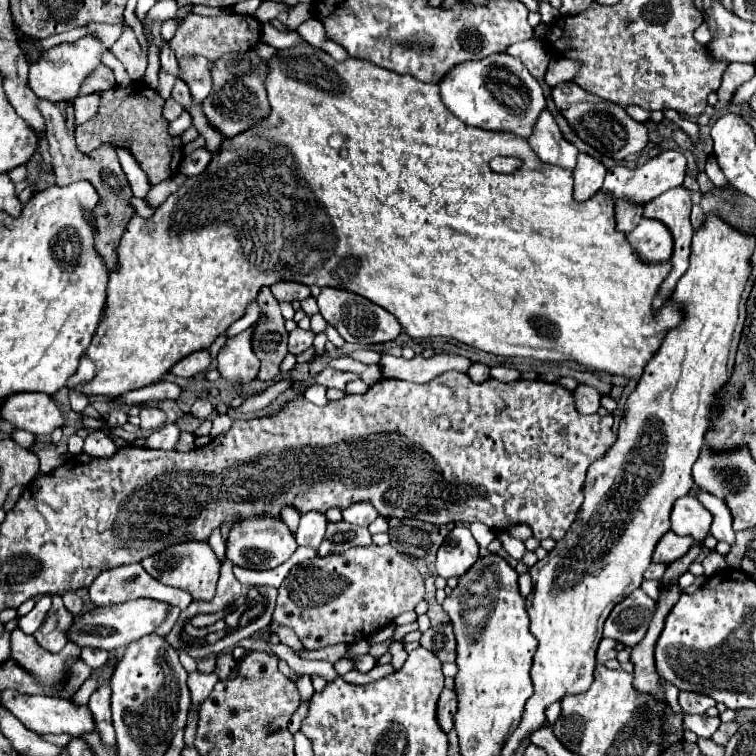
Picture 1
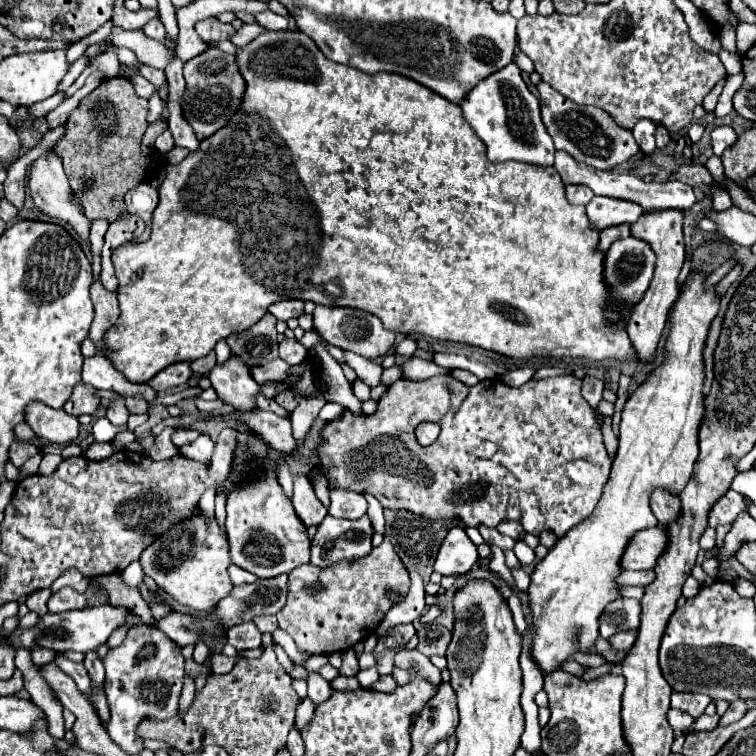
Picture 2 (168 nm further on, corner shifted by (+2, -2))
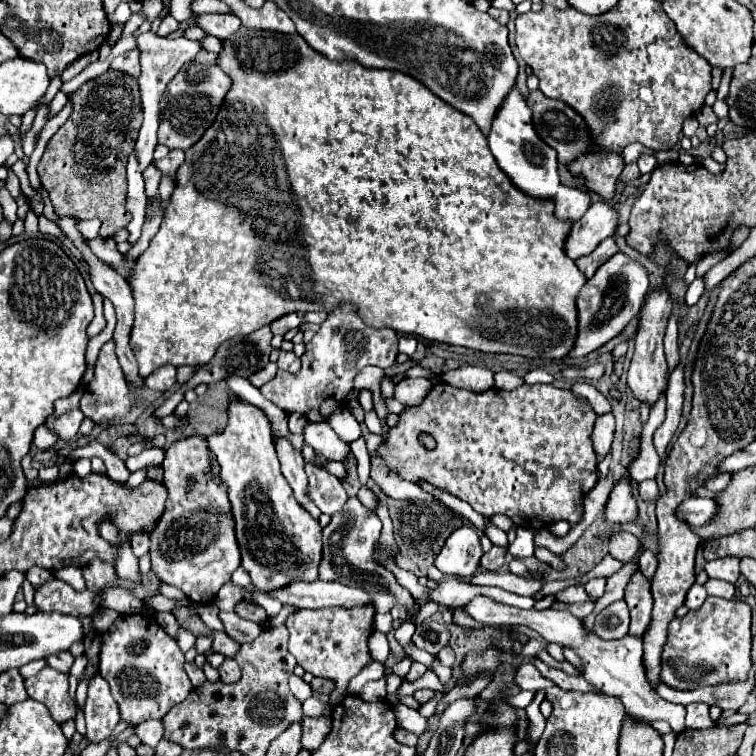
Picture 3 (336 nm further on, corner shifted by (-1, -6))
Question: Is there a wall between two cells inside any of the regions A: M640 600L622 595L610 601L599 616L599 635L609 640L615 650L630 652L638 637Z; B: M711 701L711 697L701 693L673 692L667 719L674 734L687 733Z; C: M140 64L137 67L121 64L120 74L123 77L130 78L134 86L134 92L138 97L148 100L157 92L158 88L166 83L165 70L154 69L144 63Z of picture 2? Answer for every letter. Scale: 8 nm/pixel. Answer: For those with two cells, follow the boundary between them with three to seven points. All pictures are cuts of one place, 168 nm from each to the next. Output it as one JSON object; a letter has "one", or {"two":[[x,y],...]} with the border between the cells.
{"A":{"two":[[637,630],[620,630],[609,639]]},"B":{"two":[[670,707],[679,708],[695,719]]},"C":{"two":[[129,77],[141,75],[158,87]]}}

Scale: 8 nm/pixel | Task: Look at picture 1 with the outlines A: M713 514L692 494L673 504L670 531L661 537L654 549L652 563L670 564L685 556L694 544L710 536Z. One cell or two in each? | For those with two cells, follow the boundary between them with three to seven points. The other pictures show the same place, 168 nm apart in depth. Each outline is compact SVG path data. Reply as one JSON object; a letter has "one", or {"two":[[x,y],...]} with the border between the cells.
{"A":{"two":[[670,531],[672,530],[678,535],[690,535],[699,542]]}}

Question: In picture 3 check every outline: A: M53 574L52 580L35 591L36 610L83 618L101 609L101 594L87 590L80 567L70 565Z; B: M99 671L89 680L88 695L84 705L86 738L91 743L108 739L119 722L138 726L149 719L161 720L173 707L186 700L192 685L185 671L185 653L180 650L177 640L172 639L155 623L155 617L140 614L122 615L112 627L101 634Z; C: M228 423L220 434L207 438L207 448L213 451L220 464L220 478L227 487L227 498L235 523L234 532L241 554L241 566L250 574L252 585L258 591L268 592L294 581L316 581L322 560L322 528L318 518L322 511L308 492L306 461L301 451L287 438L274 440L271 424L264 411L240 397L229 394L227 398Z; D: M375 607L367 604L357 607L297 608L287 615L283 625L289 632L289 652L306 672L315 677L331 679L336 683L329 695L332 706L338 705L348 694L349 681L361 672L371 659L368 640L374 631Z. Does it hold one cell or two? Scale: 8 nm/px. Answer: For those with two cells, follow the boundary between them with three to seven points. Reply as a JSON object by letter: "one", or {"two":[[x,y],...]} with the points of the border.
{"A":{"two":[[54,578],[67,582],[75,590],[86,590]]},"B":{"two":[[99,671],[117,705],[121,721]]},"C":{"two":[[275,440],[275,453],[279,461],[281,474],[289,485],[293,497],[317,520]]},"D":"one"}

